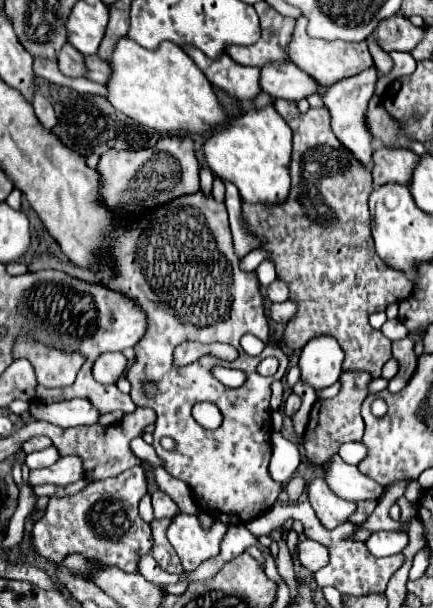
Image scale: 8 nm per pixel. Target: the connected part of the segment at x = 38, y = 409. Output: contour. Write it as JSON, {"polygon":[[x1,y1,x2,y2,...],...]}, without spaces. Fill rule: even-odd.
{"polygon":[[74,398,70,402,54,402,54,404,44,404,34,400,28,406,30,406,32,418,44,420,62,428,86,426,98,420,98,410,88,400,80,400,80,398]]}

